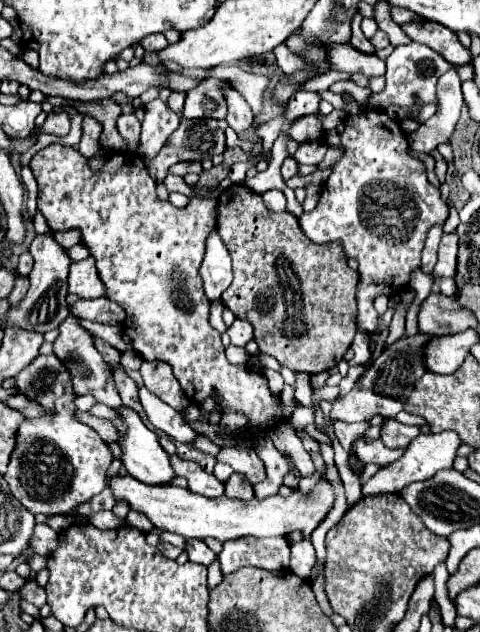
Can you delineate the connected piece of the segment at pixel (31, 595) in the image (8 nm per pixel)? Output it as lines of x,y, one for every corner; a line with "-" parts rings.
28,580
20,590
18,596
38,608
42,608
46,604
46,590
36,582
36,580

